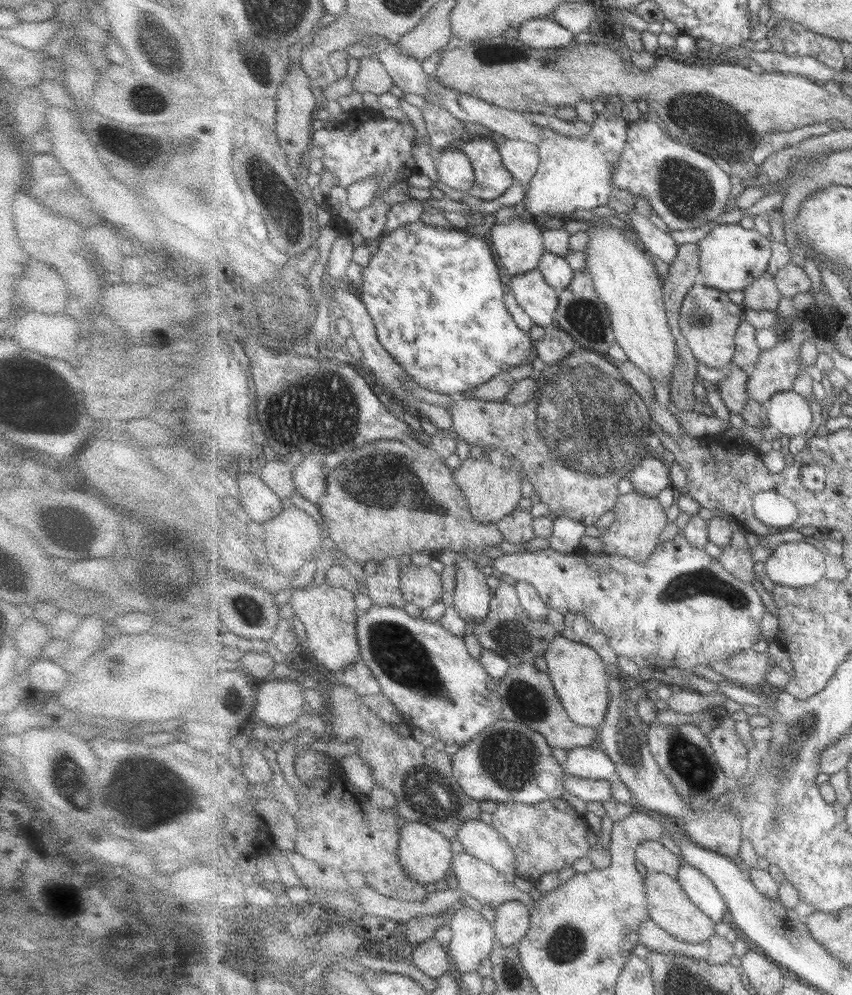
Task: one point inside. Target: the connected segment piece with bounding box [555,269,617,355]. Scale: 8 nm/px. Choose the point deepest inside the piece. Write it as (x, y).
(581, 313)

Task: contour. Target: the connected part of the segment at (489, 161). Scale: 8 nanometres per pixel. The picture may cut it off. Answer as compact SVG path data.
M468 136L457 146L474 166L476 181L469 193L481 200L495 200L503 196L511 186L518 184L516 178L502 161L502 154L491 137Z

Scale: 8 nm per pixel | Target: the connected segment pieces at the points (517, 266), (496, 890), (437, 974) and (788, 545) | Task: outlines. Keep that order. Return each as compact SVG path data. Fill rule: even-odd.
M521 217L512 218L506 222L496 221L490 229L491 243L495 249L495 256L501 260L511 277L527 274L528 271L537 270L543 255L546 253L544 246L544 229L532 221L525 221Z
M464 850L455 855L452 870L463 894L477 899L483 906L496 909L505 902L520 901L530 908L535 902L531 894L507 883L502 871Z
M435 937L412 949L413 954L409 960L431 978L439 979L454 968L448 949L445 945L441 946Z
M808 539L781 543L765 562L769 581L796 589L814 586L826 572L826 555Z

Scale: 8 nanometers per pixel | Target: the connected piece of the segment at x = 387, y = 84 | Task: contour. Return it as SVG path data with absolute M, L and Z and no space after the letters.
M362 56L359 59L359 70L352 84L354 91L361 95L371 93L377 96L389 93L395 85L386 66L375 56Z

